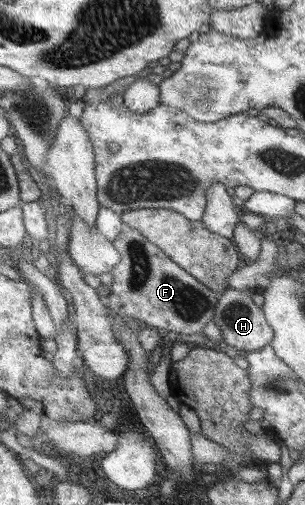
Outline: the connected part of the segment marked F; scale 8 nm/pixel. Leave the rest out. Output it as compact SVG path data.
M126 228L115 240L114 245L122 254L119 264L112 270L113 283L108 288L109 306L126 319L137 318L149 327L161 331L173 331L179 334L192 335L204 332L205 326L214 320L220 296L189 271L180 267L166 252L163 252L153 241L150 241L140 230Z

